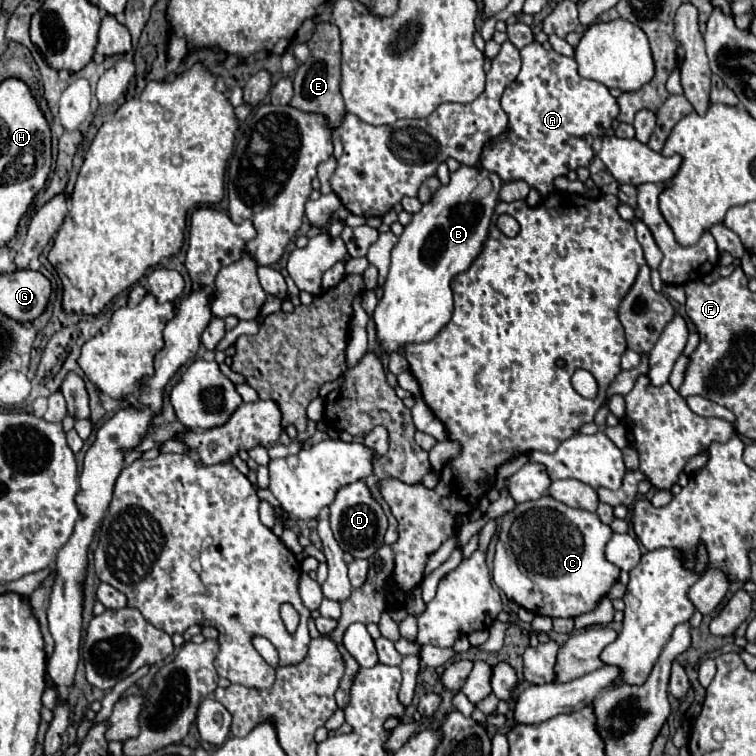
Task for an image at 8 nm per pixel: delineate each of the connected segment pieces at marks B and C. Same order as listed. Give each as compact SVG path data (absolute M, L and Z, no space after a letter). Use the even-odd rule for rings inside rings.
M459 166L455 172L451 172L449 184L441 186L431 196L431 200L425 202L423 208L413 214L411 222L405 226L403 234L399 236L399 242L391 250L391 268L387 274L387 282L383 286L383 298L379 300L373 314L373 320L377 324L377 340L387 352L401 350L403 344L409 344L409 342L433 340L437 332L451 320L453 294L449 284L453 276L467 272L467 268L483 250L489 236L491 216L499 200L499 188L501 188L501 178L495 172L487 172L485 168L477 168L477 166ZM483 178L489 178L493 182L493 190L489 196L475 200L471 198L471 192L475 190L477 182L481 182Z
M551 496L517 504L501 518L491 572L493 582L499 586L499 590L505 592L509 600L517 602L533 614L575 618L593 610L619 578L619 568L607 562L603 556L603 548L611 536L611 528L603 524L593 512L569 508Z

